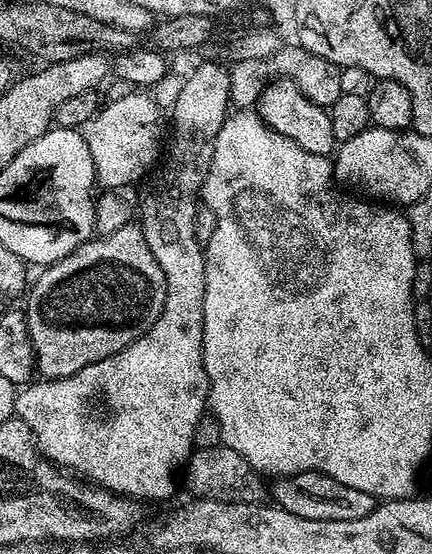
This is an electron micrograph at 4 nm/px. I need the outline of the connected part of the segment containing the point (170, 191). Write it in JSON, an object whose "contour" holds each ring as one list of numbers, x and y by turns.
{"contour":[[205,61,202,65,194,67,193,74,191,74,189,78,186,76,184,80,182,80,179,99,175,99,175,103,171,110,171,116,173,116,173,146,169,149,169,158,167,158,162,165,160,162,160,164,152,170,148,180,144,182,144,185,146,184,145,194,141,197,141,209,139,205,139,224,145,233,147,247,151,247,151,255,155,255,155,263,159,263,159,267,163,267,163,279,167,286,165,306,159,315,159,319,143,336,139,339,135,339,127,347,123,347,123,351,115,351,115,355,111,355,107,359,99,359,99,363,91,363,91,367,83,367,83,371,75,371,75,375,34,380,32,383,24,386,17,394,16,416,21,418,21,422,23,422,23,424,28,427,30,433,32,433,36,448,46,461,53,462,54,465,60,467,62,470,72,471,74,474,80,475,84,480,101,486,102,489,109,489,112,493,119,493,123,497,132,497,142,503,148,503,148,501,165,501,176,491,177,485,179,489,179,474,182,472,183,466,188,462,189,454,192,453,195,448,193,443,195,427,199,423,199,419,206,416,207,413,209,380,207,379,207,371,203,367,205,250,195,235,195,219,197,218,199,202,203,197,203,190,206,188,207,182,211,176,213,167,213,144,219,135,219,131,223,127,226,117,228,117,231,112,231,102,229,99,230,91,231,83,229,82,229,69,226,68,226,66,221,66,217,61]]}

